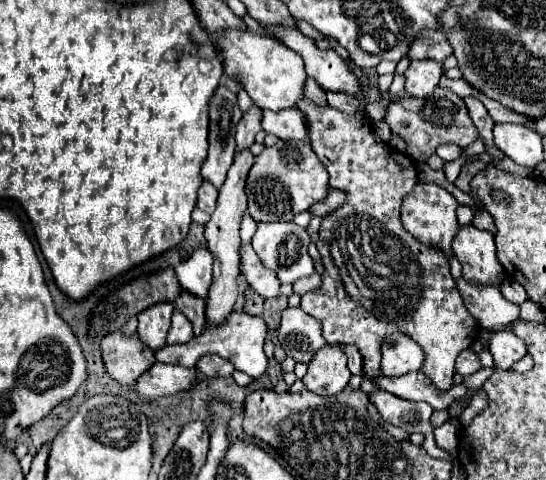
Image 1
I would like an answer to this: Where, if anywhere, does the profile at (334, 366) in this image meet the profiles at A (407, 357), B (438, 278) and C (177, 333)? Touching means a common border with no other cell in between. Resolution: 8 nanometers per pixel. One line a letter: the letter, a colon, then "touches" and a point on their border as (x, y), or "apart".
A: apart
B: touches (333, 344)
C: apart

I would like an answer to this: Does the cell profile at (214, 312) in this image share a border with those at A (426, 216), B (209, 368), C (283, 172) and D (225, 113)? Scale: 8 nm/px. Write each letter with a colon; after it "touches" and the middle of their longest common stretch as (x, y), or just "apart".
A: apart
B: apart
C: touches (245, 183)
D: touches (227, 171)

